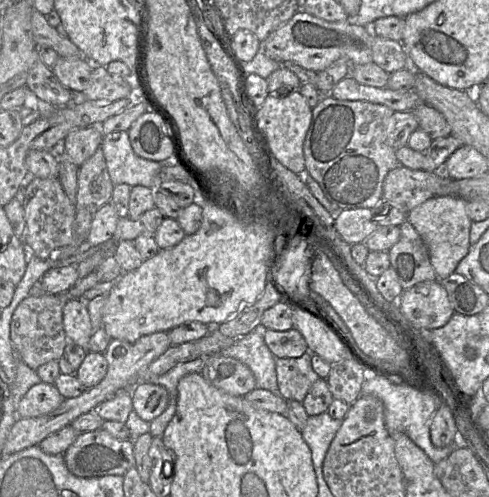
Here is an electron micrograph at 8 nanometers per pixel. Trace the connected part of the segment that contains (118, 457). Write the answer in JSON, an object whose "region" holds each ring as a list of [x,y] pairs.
{"region":[[[99,428],[79,433],[63,453],[63,457],[68,470],[78,477],[124,476],[130,468],[135,467],[133,442],[115,438],[108,431]]]}

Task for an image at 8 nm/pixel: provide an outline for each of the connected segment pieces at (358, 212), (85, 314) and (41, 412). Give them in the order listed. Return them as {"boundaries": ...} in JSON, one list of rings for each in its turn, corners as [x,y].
{"boundaries":[[[[356,208],[339,211],[334,226],[340,237],[348,244],[364,243],[378,228],[373,219],[373,209]]],[[[68,299],[63,306],[63,328],[68,340],[87,351],[92,334],[91,320],[87,306],[76,299]]],[[[41,381],[16,403],[16,415],[18,418],[44,416],[56,410],[64,400],[54,384]]]]}

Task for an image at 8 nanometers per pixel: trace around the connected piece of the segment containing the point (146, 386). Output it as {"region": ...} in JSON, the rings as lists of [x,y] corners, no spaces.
{"region":[[[140,382],[132,389],[133,410],[146,422],[162,414],[168,402],[168,391],[161,385]]]}

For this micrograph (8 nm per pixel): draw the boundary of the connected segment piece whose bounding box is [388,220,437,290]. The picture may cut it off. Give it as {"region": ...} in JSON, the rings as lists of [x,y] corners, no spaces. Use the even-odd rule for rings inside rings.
{"region":[[[408,220],[399,227],[399,240],[388,250],[388,255],[402,289],[407,290],[422,281],[437,280],[428,248],[419,233]]]}

